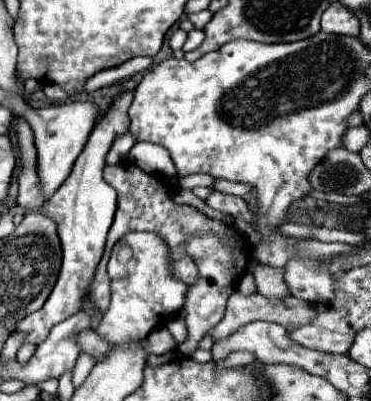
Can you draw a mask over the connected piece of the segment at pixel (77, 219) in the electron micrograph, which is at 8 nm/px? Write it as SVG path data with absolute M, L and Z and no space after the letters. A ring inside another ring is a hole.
M133 92L121 94L113 102L111 110L95 124L83 152L75 160L75 166L73 166L69 178L49 198L49 202L43 208L43 212L57 222L57 230L59 230L59 238L61 238L61 246L63 246L63 266L61 266L57 284L55 284L51 296L47 298L47 304L39 312L25 316L17 324L17 330L25 334L25 344L35 344L35 346L43 344L43 340L47 338L47 332L55 324L67 320L67 316L73 316L75 312L79 312L81 306L83 306L83 300L89 296L89 288L93 284L95 268L97 268L97 264L103 256L105 240L107 240L109 228L113 224L115 202L117 202L115 188L111 188L103 180L105 156L107 156L115 136L129 130L127 110L131 106L131 100L133 100Z

